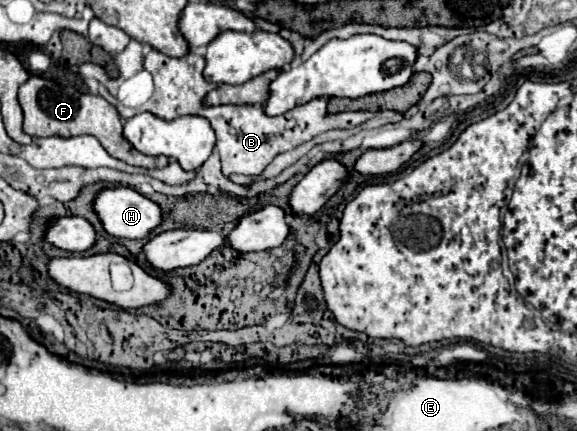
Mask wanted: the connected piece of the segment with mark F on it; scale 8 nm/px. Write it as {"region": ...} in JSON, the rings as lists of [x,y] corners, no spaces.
{"region":[[[30,76],[18,92],[20,106],[24,110],[24,132],[40,138],[40,136],[78,136],[78,134],[92,134],[100,140],[106,152],[122,162],[142,168],[164,168],[168,164],[166,156],[146,156],[136,152],[122,134],[122,122],[118,110],[108,104],[100,94],[82,94],[72,86],[60,86],[54,80],[46,80],[42,76]]]}

